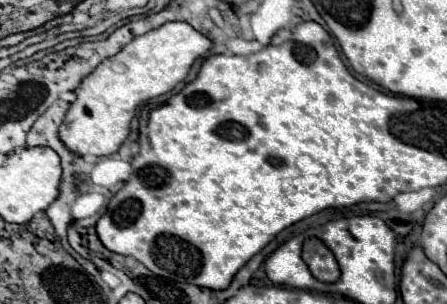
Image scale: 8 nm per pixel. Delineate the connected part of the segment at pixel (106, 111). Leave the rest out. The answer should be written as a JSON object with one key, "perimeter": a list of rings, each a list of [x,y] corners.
{"perimeter":[[[171,21],[147,35],[135,37],[79,83],[75,89],[77,99],[69,105],[59,127],[59,139],[79,157],[105,157],[115,153],[129,135],[129,123],[137,109],[147,99],[159,97],[181,83],[193,61],[207,49],[211,49],[211,41],[183,21]]]}

